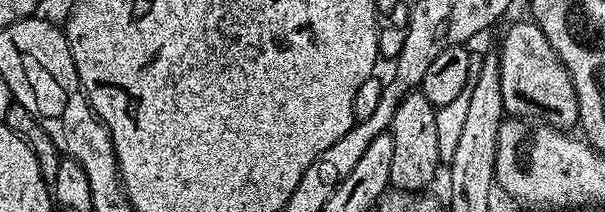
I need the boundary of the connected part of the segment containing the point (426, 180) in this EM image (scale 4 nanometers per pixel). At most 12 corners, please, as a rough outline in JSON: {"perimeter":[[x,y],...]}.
{"perimeter":[[422,90],[399,101],[392,189],[419,194],[439,172],[439,120]]}

